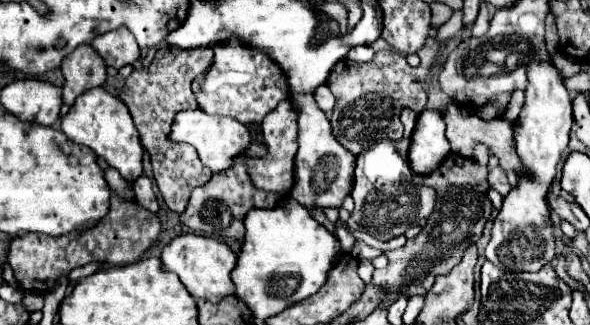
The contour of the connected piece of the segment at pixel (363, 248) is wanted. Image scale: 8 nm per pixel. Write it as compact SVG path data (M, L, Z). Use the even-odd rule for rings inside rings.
M358 240L354 242L354 246L352 246L352 250L350 250L350 254L354 256L354 258L368 258L368 260L372 260L372 258L376 258L376 256L380 256L380 254L384 254L382 250L378 250L378 248L370 248L368 244L364 242L360 242L358 244Z

